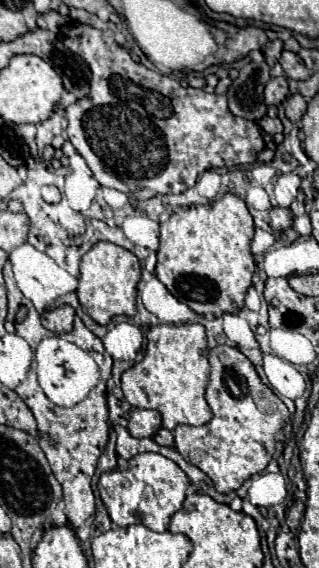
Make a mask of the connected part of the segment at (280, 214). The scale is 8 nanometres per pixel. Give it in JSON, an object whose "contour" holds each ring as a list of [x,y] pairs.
{"contour":[[[272,208],[270,210],[270,228],[272,230],[286,230],[290,226],[292,226],[290,208]]]}

